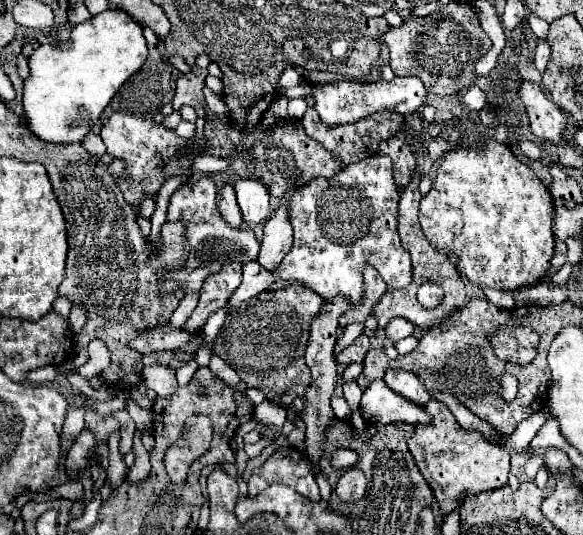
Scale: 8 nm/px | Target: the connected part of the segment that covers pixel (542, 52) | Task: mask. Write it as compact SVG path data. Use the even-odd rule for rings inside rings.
M538 40L536 52L534 52L534 64L536 64L536 68L538 68L540 72L546 70L546 66L548 66L548 62L550 62L550 54L552 54L550 44L548 44L546 40Z

